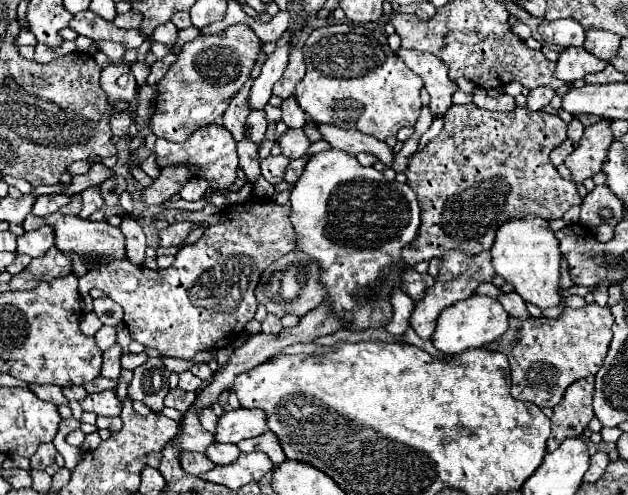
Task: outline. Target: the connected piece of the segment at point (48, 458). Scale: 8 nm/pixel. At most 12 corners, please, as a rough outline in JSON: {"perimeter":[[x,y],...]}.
{"perimeter":[[52,442],[40,444],[30,468],[44,470],[58,454]]}

